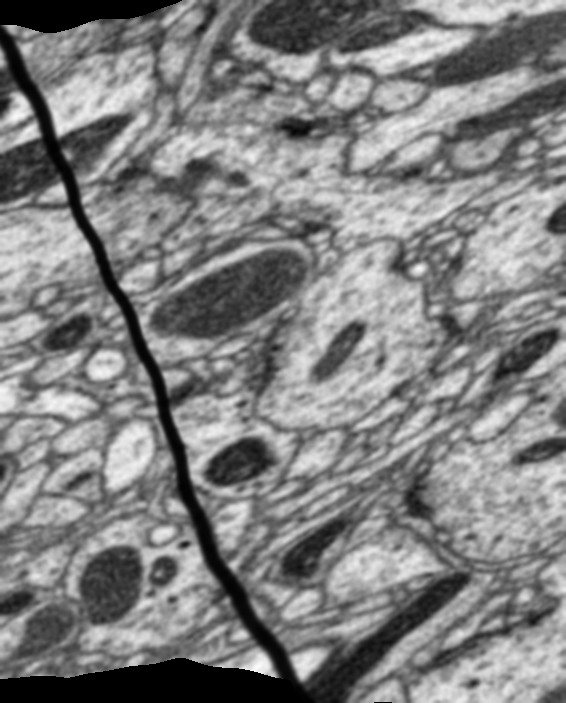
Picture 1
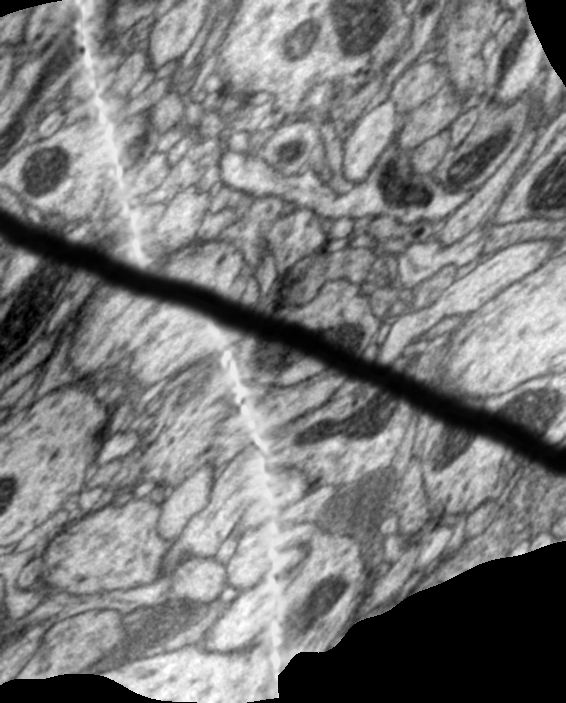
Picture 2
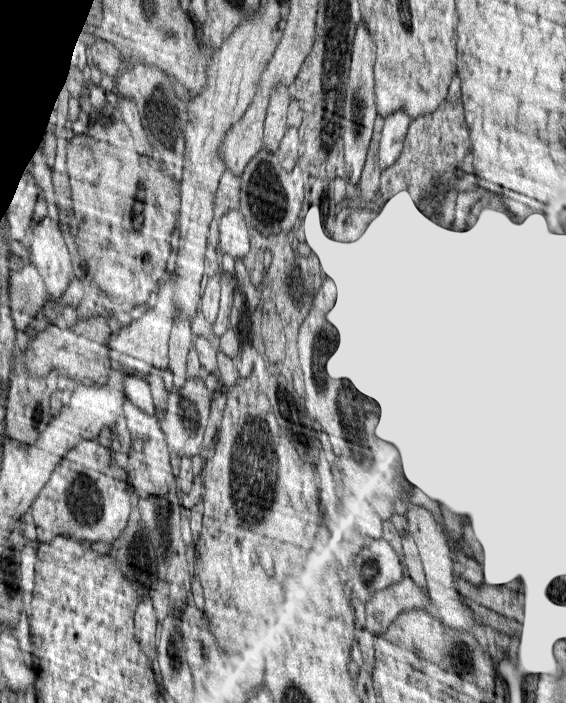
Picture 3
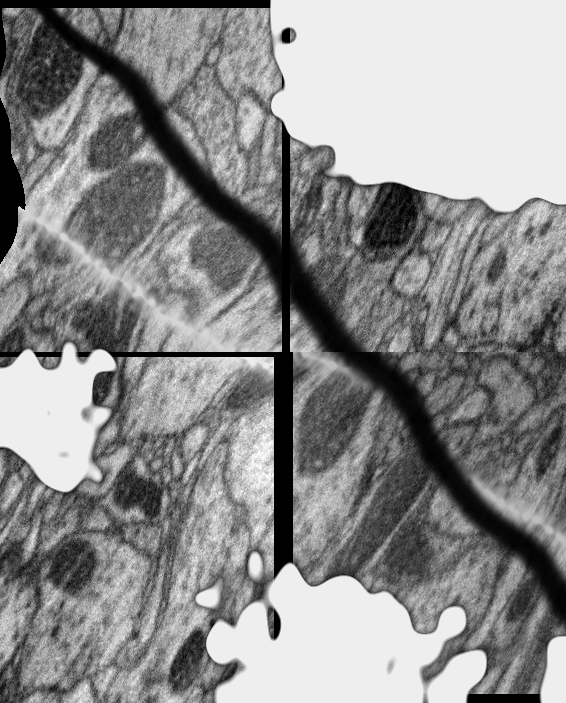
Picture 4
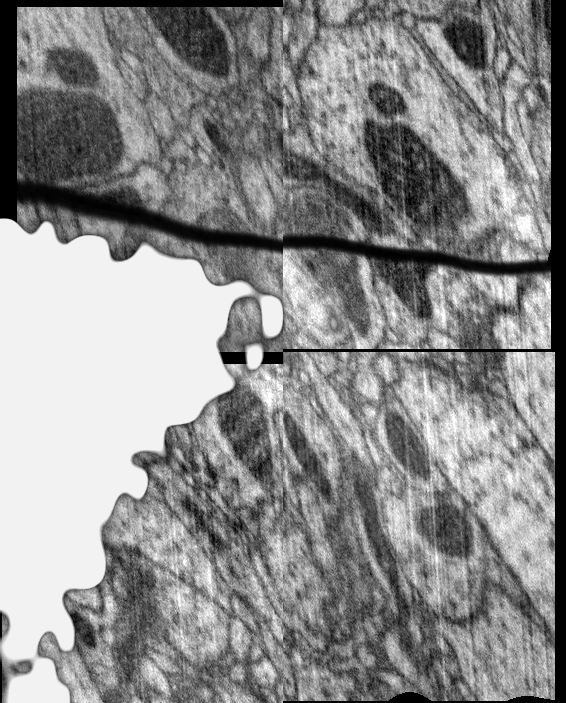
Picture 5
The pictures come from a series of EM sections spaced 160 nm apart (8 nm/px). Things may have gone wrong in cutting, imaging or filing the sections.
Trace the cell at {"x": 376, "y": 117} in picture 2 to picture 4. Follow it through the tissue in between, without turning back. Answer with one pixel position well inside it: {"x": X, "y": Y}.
{"x": 409, "y": 275}

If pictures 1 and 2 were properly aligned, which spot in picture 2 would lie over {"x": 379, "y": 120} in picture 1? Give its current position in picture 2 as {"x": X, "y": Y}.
{"x": 225, "y": 533}

